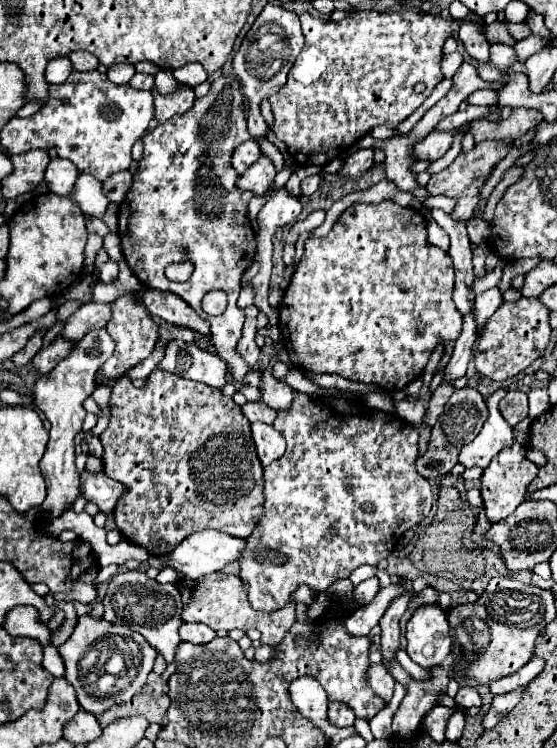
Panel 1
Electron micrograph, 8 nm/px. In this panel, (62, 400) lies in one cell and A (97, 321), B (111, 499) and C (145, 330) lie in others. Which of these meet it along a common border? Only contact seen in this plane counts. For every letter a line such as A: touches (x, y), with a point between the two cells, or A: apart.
A: touches (88, 331)
B: touches (79, 485)
C: touches (114, 348)

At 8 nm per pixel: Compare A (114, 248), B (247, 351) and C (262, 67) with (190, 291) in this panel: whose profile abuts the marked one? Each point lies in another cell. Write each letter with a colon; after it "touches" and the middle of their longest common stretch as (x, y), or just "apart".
A: touches (120, 246)
B: touches (238, 341)
C: touches (247, 124)

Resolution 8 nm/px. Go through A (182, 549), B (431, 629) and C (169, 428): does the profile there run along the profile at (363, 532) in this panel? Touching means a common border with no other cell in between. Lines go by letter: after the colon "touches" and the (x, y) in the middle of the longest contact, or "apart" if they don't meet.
A: touches (242, 549)
B: apart
C: touches (262, 505)

